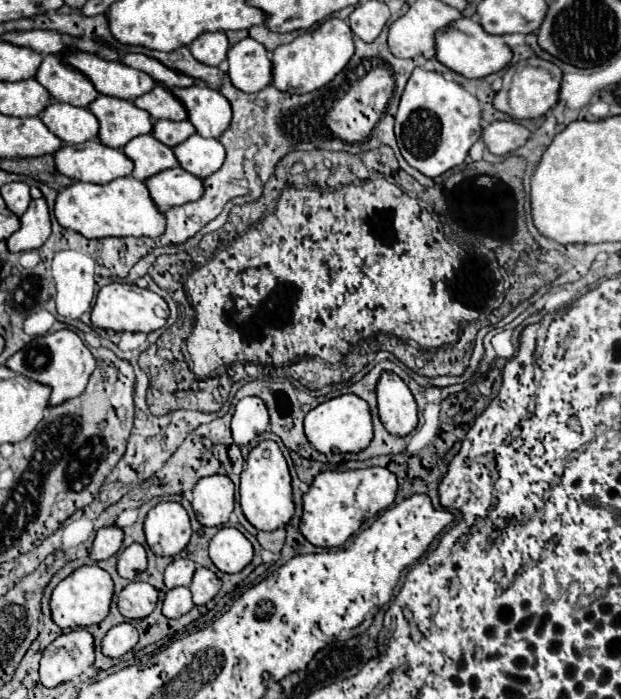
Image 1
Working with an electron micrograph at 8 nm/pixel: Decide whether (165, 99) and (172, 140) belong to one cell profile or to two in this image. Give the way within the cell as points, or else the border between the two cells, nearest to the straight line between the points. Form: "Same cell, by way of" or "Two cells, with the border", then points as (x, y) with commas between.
Two cells, with the border (154, 121), (162, 119), (183, 121), (189, 119)

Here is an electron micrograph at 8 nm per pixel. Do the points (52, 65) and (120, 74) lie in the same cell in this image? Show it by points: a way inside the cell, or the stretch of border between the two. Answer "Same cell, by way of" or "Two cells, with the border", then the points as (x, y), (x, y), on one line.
Two cells, with the border (62, 57), (63, 62), (67, 62), (67, 64), (76, 68), (79, 72), (85, 74), (100, 95)

